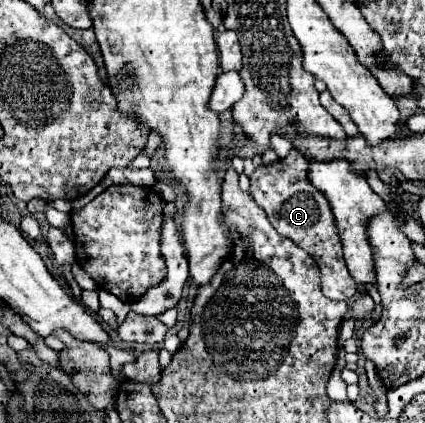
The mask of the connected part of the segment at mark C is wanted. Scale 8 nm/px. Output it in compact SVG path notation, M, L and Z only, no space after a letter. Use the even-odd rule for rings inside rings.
M291 149L291 153L285 159L279 159L271 165L259 165L255 167L249 185L249 193L265 209L271 225L281 233L283 237L291 239L295 245L305 249L315 263L319 265L321 271L321 291L329 299L339 299L347 301L357 293L357 283L349 275L349 269L343 259L341 251L341 239L335 229L335 219L331 213L331 207L325 199L325 195L315 189L309 179L307 179L307 165L305 157L297 151Z

